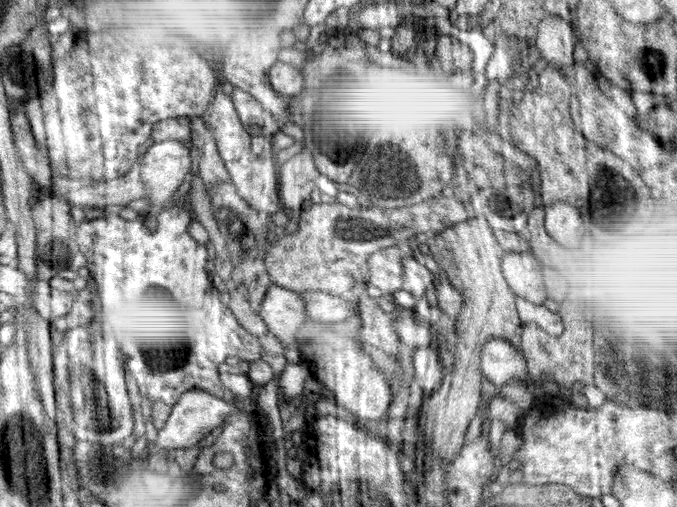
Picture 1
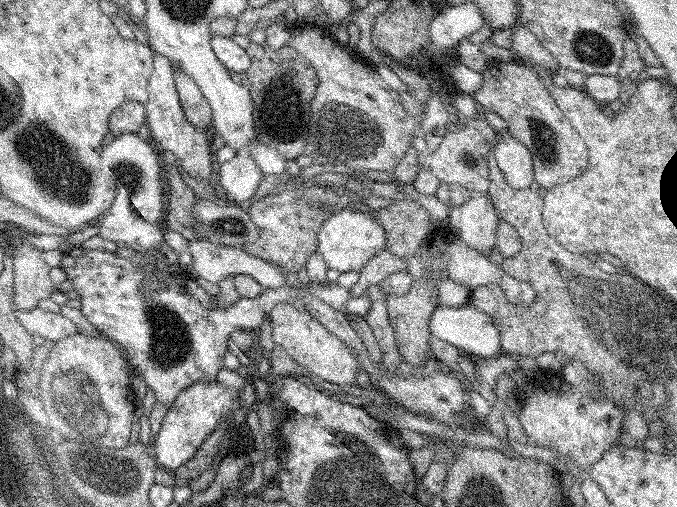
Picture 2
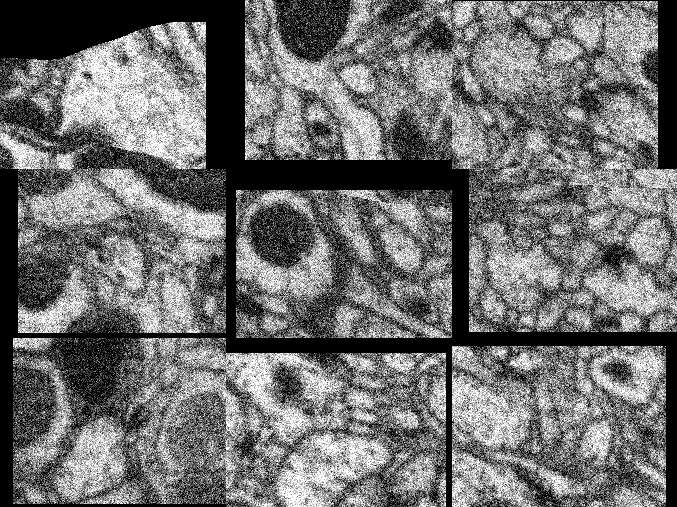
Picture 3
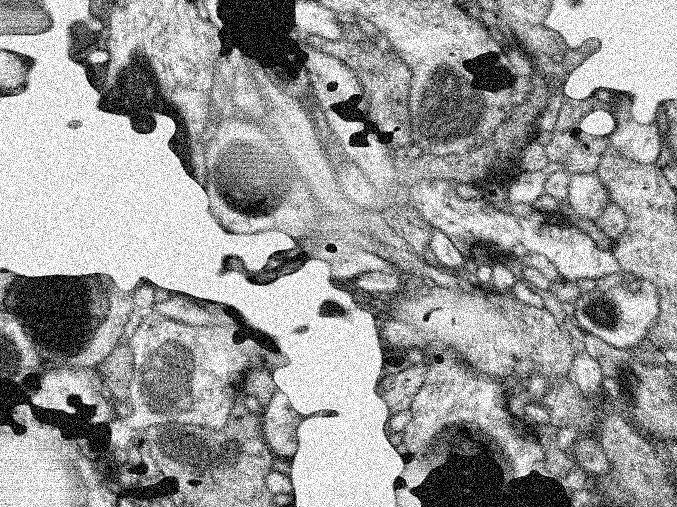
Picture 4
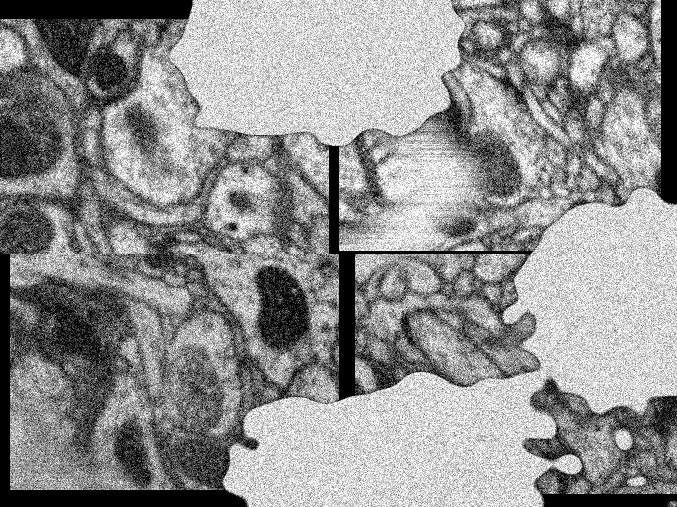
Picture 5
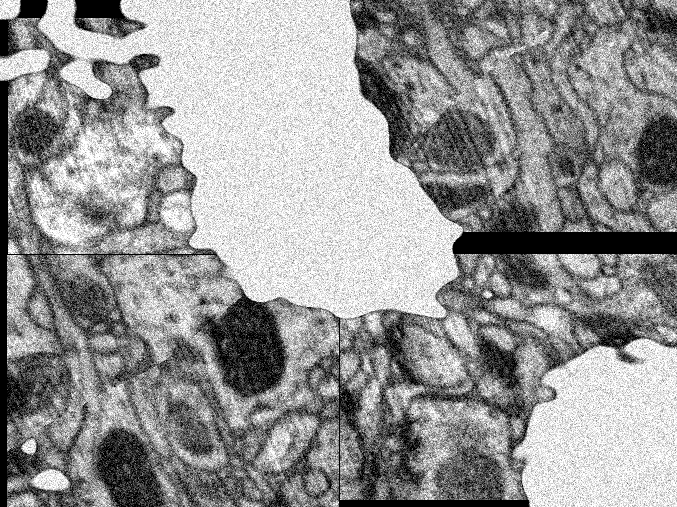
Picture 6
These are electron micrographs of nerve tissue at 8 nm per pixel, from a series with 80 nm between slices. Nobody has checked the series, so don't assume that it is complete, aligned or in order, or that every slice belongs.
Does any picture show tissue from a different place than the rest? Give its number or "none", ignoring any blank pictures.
none

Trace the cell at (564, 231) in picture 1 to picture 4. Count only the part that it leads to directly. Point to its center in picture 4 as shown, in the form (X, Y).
(636, 134)

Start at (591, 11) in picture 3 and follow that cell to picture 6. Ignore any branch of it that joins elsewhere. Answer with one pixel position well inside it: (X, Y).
(603, 4)

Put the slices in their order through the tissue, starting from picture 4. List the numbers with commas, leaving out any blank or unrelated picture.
4, 3, 2, 5, 1, 6

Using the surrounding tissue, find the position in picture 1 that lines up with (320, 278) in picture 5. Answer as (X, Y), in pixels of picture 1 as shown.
(202, 307)

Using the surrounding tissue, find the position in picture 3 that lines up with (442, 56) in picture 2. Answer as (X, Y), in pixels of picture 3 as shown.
(542, 90)

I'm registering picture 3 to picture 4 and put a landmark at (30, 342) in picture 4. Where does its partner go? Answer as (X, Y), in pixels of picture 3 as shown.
(68, 389)

